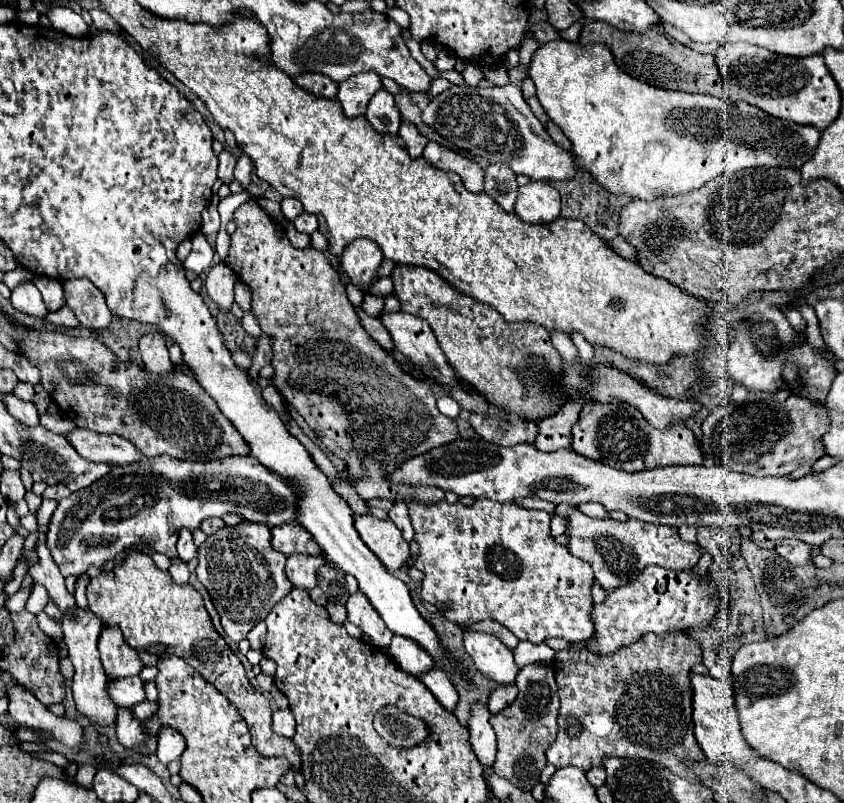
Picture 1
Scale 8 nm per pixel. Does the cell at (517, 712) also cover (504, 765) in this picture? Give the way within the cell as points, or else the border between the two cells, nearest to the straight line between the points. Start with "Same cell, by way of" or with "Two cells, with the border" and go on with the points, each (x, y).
Same cell, by way of (516, 755)

